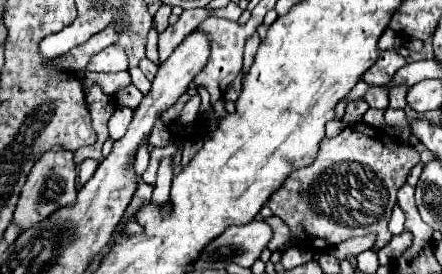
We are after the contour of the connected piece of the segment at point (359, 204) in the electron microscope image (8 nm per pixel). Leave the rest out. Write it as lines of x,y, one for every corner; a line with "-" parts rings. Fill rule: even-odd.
357,122
347,126
339,136
325,138
321,142
317,160
309,168
293,172
293,176
289,176
289,180
285,180
285,184
269,198
267,206
291,228
293,238
303,240
305,246
311,246
315,250
327,250
339,242
355,236
365,236
369,232
377,232
373,250
379,250
391,240
387,224
393,206
397,204
397,190
405,184
407,172
415,164
419,164
419,152
413,146
405,146
395,138
389,138
383,128
373,128

